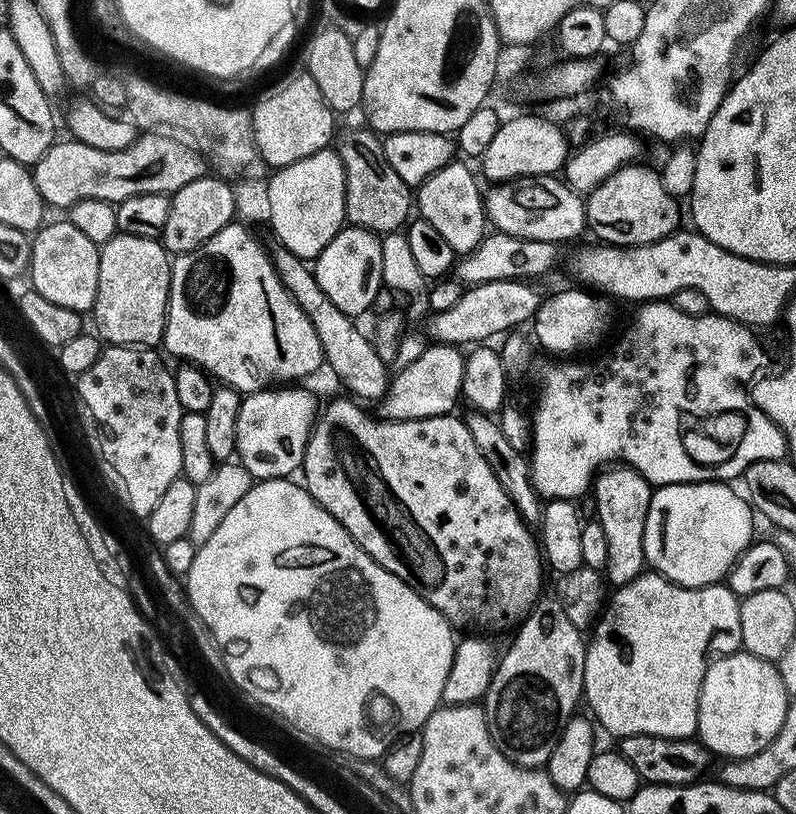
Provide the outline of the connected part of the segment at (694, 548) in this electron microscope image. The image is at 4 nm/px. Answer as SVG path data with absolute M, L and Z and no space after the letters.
M713 482L679 484L656 488L653 491L650 518L646 518L646 558L648 568L655 575L664 576L671 584L676 584L680 588L711 588L727 581L732 574L733 566L757 539L757 517L754 515L753 505L732 488L735 487L724 482Z

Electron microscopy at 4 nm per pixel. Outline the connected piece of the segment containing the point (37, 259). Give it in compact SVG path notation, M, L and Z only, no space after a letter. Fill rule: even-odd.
M64 218L57 224L45 223L39 232L35 233L32 240L32 267L30 269L31 291L37 292L56 306L65 310L72 310L81 314L95 313L98 302L98 278L100 277L100 249L101 245L90 242L78 226L72 224L71 219Z

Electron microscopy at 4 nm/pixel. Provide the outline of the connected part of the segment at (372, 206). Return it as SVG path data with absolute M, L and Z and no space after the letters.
M367 127L364 128L348 132L345 136L343 133L338 140L340 161L346 170L347 223L384 238L387 232L396 232L400 227L401 231L409 223L414 212L414 192L406 182L402 182L402 178L398 178L394 166L390 166L383 139Z

